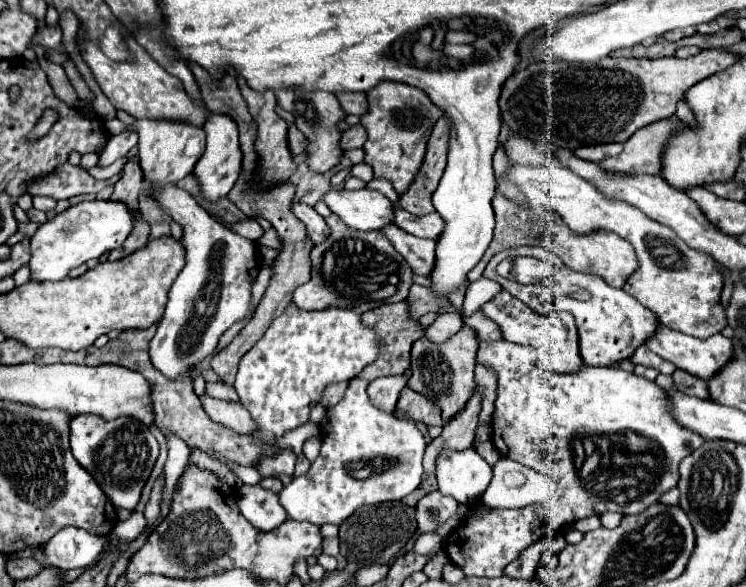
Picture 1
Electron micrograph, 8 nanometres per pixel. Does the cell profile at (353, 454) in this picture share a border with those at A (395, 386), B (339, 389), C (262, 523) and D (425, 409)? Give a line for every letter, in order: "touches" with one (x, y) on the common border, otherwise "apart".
A: touches (373, 404)
B: touches (341, 397)
C: touches (281, 506)
D: touches (404, 416)

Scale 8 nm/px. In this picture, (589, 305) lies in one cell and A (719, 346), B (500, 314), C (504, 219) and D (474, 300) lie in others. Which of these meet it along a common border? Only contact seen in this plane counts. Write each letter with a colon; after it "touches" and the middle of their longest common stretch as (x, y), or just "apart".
A: touches (652, 333)
B: touches (547, 314)
C: touches (520, 246)
D: touches (493, 280)

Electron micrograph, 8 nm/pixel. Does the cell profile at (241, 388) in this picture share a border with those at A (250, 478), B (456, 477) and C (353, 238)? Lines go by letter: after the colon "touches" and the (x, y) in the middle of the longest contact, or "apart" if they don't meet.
A: touches (257, 471)
B: apart
C: touches (325, 308)

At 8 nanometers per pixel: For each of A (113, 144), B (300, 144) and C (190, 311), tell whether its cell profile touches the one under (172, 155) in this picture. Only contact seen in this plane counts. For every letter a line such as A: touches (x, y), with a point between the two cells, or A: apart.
A: touches (137, 136)
B: apart
C: touches (160, 186)

